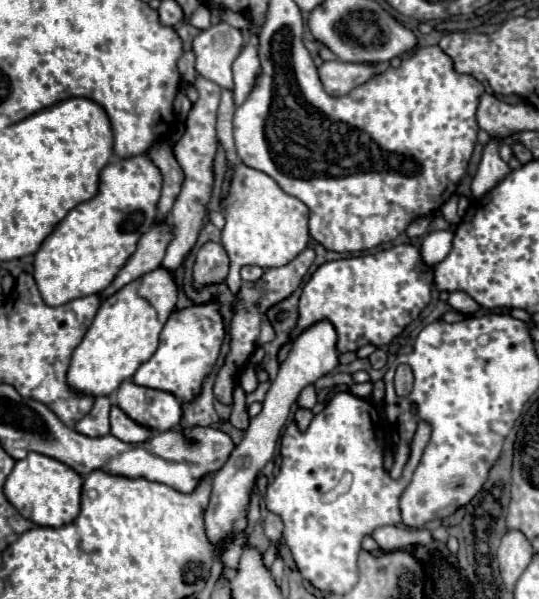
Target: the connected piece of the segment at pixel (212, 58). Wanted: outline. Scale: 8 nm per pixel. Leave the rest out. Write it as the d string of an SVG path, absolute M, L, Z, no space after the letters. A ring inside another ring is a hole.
M211 25L201 31L193 41L193 53L197 57L195 69L209 81L215 81L219 87L233 87L231 65L243 47L241 31L227 25Z

